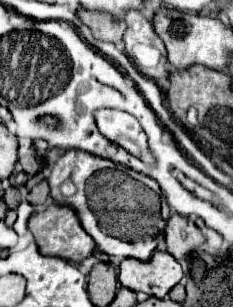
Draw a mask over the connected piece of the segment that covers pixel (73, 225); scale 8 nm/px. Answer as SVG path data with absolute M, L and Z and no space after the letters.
M52 204L46 212L32 214L32 218L28 222L28 228L30 228L30 232L36 238L36 244L40 248L40 254L44 254L44 256L58 256L58 258L64 258L68 262L82 264L96 250L96 242L84 232L82 224L78 222L76 212L72 208L68 208L68 206Z

